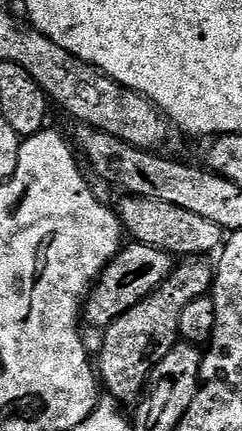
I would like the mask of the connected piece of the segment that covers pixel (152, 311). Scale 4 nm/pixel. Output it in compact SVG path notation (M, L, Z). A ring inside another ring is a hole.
M186 258L175 263L161 286L148 294L148 298L132 306L132 310L120 314L120 318L116 318L116 322L101 333L102 349L98 356L96 352L96 372L101 387L119 404L137 405L151 370L179 343L180 314L184 314L188 302L196 302L196 298L207 295L213 289L214 274L211 261L206 258Z

